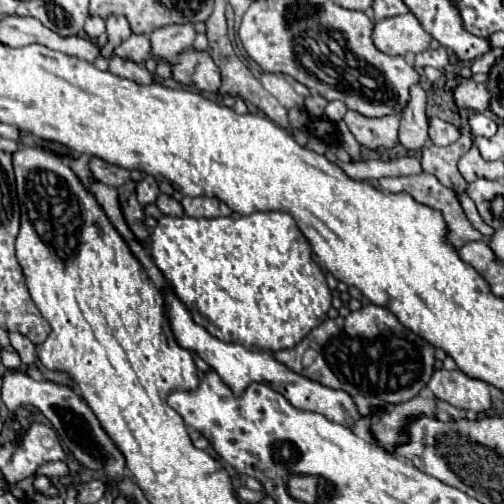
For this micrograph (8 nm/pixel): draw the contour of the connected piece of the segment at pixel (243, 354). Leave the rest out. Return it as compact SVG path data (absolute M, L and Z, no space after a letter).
M166 288L166 294L164 294L164 300L166 300L166 316L168 316L168 322L170 322L170 328L172 328L172 334L176 338L176 342L184 348L184 350L190 350L194 354L198 354L220 378L222 382L234 392L234 396L242 396L244 390L252 384L252 382L262 382L262 384L268 384L270 388L274 388L276 392L280 392L294 408L298 410L310 410L310 412L318 412L322 416L326 416L328 420L336 422L336 424L342 424L342 426L352 426L356 420L362 418L362 414L358 412L354 400L350 398L350 394L342 392L342 390L334 390L334 388L328 388L316 380L310 380L302 374L296 374L292 370L288 370L284 364L280 364L274 354L270 352L262 352L262 350L250 350L242 344L226 344L218 338L214 338L206 328L202 328L200 324L196 324L190 316L190 310L178 300L178 296L174 292L170 292L170 288Z

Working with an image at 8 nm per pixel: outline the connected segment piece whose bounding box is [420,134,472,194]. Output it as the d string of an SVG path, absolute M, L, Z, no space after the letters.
M462 134L462 138L450 146L426 146L422 150L422 168L428 174L434 174L444 186L452 188L456 194L462 194L462 188L466 190L466 180L462 180L462 174L458 172L458 160L462 154L466 154L472 146L470 134Z

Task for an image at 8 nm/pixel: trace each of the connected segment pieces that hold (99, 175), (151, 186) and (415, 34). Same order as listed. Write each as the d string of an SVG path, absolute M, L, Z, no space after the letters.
M92 158L90 160L90 172L98 182L108 184L108 186L122 186L130 178L130 170L108 164L102 158Z
M146 176L144 180L140 180L136 184L136 196L138 196L138 202L142 206L154 204L156 198L158 198L158 194L160 194L160 190L158 190L158 184L156 184L156 180L152 176Z
M408 12L404 16L392 16L376 22L374 44L384 54L404 56L408 52L424 52L430 46L432 36L422 28L418 18Z

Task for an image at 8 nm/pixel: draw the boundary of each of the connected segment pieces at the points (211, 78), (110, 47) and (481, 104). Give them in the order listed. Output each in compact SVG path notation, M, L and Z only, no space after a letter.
M182 52L174 60L172 76L182 86L190 86L198 92L216 92L220 88L220 74L208 52Z
M110 16L106 20L106 34L108 34L108 40L102 46L102 50L100 50L102 58L104 58L104 52L106 52L106 56L110 56L114 52L114 48L120 42L124 42L132 32L130 32L130 24L126 22L126 18L122 18L122 16Z
M474 80L462 82L454 92L454 100L460 108L470 108L476 112L486 112L490 108L488 88L480 82L474 82Z

